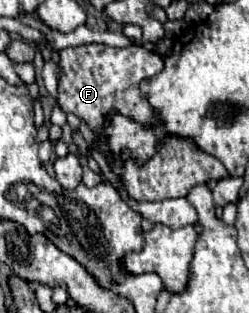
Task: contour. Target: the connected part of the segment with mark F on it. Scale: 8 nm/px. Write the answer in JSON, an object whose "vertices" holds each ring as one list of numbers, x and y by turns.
{"vertices":[[95,43,79,45,79,47,67,47,67,49,59,51,59,55,61,55,61,69,63,69,61,79,59,79,59,105,63,107,65,113,73,113,73,115,85,119,93,131,99,131,107,123,107,115,113,111,123,113,123,115,127,115,127,117,131,117,143,125,153,123,153,109,147,103,147,99,141,95,139,81,163,71,163,57,161,55,147,51,139,45,117,49,117,47,95,45]]}

